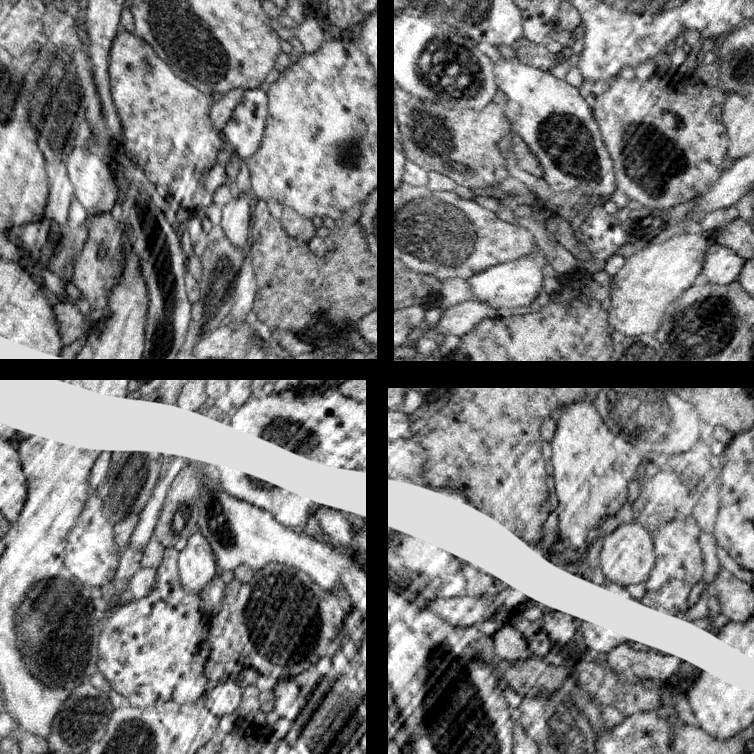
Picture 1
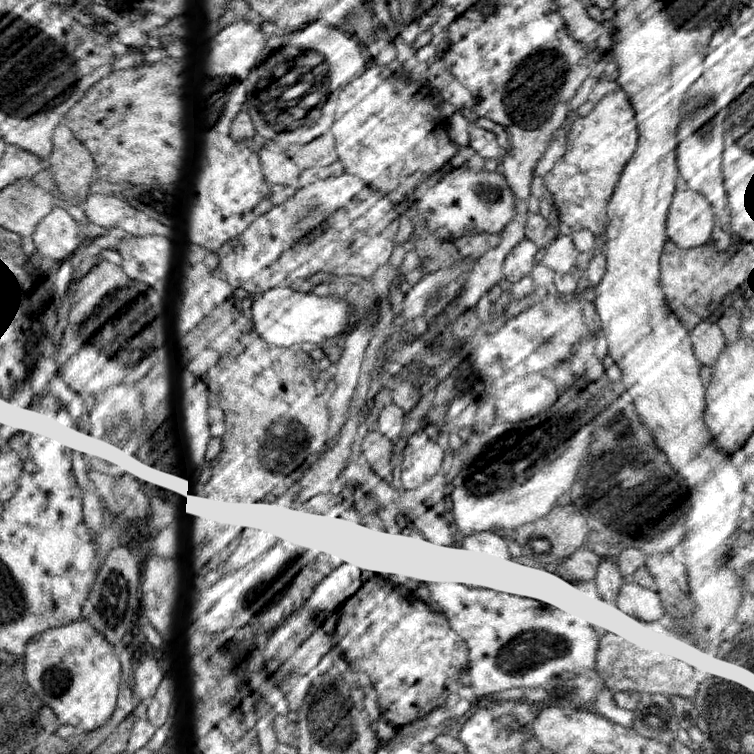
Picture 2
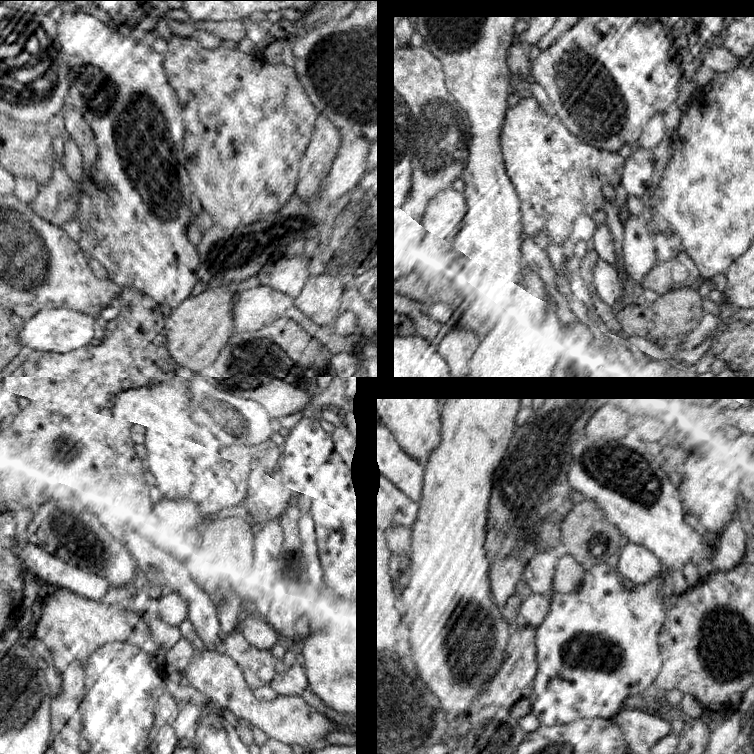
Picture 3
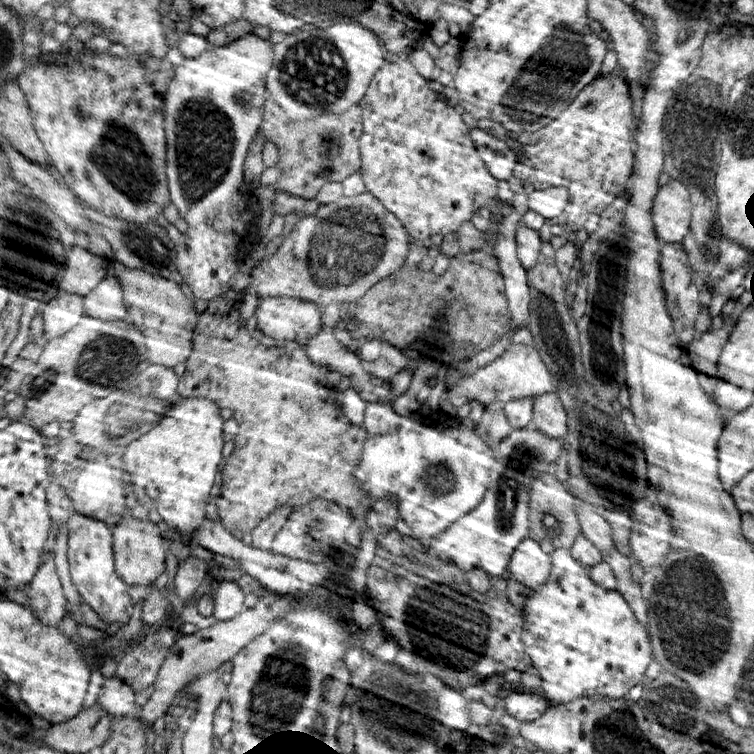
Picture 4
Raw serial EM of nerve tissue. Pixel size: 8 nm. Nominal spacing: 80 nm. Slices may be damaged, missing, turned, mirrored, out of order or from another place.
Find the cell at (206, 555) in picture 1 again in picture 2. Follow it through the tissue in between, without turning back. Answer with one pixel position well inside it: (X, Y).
(488, 547)

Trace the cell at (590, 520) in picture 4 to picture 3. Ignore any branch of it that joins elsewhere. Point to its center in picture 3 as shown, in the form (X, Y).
(540, 573)

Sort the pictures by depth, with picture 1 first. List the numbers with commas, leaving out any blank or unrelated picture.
1, 4, 3, 2

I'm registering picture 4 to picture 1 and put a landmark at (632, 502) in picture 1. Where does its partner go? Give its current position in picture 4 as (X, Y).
(132, 494)

